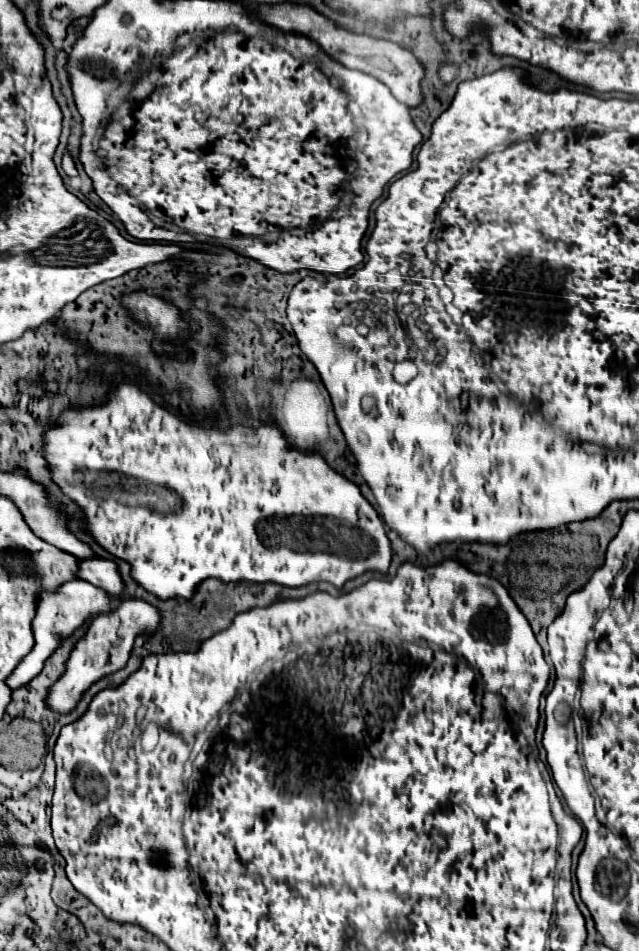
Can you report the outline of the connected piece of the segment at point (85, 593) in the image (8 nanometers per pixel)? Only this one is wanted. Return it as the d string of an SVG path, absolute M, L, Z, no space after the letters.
M72 580L66 582L56 594L40 594L40 606L36 608L36 622L32 622L32 630L34 630L34 648L32 652L20 662L20 666L16 666L16 670L12 672L12 676L8 678L8 686L12 690L28 684L32 678L36 678L36 674L40 674L40 670L44 668L44 662L56 652L56 648L60 646L60 642L64 638L68 638L70 634L74 634L84 622L92 620L98 614L108 614L114 610L112 606L112 598L92 586L90 582L84 580Z

